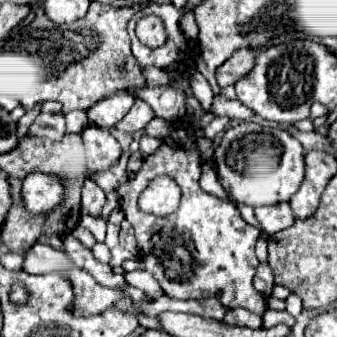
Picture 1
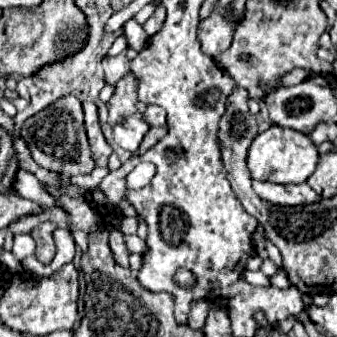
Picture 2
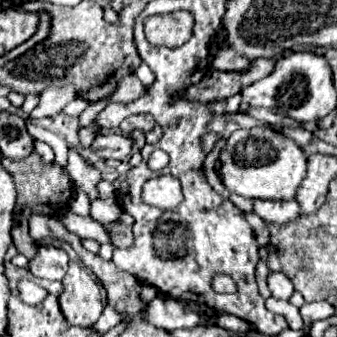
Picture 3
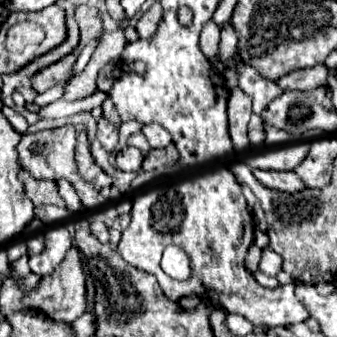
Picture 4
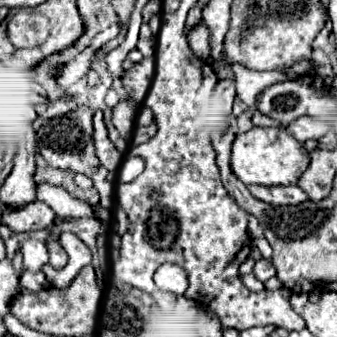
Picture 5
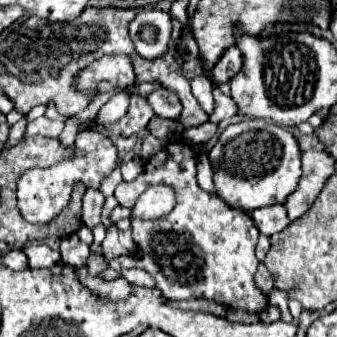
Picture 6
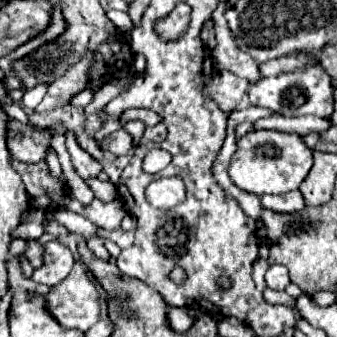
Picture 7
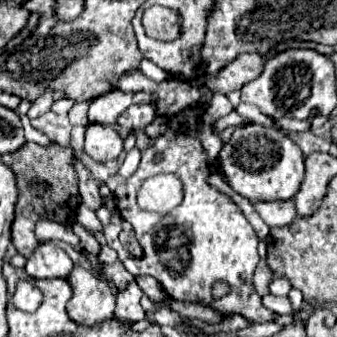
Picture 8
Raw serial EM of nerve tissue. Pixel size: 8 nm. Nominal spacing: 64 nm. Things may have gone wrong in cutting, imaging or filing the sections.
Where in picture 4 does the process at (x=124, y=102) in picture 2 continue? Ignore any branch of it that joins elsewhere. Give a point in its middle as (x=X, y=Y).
(x=107, y=134)

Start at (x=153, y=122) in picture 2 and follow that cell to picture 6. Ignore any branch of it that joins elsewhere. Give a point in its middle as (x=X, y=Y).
(x=140, y=112)

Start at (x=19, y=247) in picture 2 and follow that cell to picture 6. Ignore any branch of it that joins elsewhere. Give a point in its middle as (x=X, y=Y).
(x=51, y=327)

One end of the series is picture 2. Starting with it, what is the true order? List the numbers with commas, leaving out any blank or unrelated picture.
2, 5, 4, 7, 3, 8, 1, 6

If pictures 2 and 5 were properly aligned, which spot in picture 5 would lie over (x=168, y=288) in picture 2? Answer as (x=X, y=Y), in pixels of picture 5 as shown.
(x=155, y=287)

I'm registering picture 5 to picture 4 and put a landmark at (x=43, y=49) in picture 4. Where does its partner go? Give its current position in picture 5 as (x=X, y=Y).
(x=47, y=40)

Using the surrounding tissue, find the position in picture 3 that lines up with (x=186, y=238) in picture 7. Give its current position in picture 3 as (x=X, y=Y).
(x=184, y=236)

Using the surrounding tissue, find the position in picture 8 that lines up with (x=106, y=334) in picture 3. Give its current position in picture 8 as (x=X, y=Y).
(x=118, y=335)

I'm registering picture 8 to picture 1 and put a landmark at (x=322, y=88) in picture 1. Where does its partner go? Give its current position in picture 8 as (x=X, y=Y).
(x=320, y=90)

